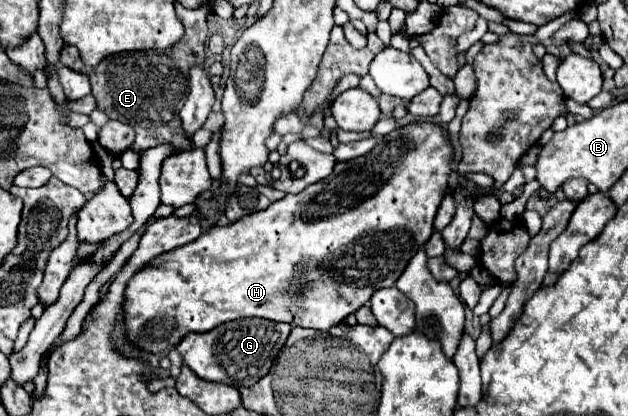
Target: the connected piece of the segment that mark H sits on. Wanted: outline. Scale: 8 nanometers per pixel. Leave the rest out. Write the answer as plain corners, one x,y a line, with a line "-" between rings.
412,122
404,128
396,128
390,134
384,136
384,140
380,140
372,152
356,158
356,160
348,160
348,162
336,162
334,172
320,180
318,184
312,184
308,188
304,188
300,194
286,194
282,200
272,202
264,212
256,212
250,214
246,218
240,218
234,224
228,226
214,226
210,230
206,230
198,240
176,248
172,252
166,252
162,256
156,258
156,262
148,264
144,270
140,270
126,286
126,294
124,294
124,316
126,316
126,326
128,326
128,338
130,342
134,342
136,346
140,346
142,350
150,350
150,352
164,352
170,346
176,346
186,334
190,332
206,332
216,328
222,322
228,320
236,320
236,318
244,318
244,316
258,316
258,318
266,318
272,322
286,322
290,326
302,326
302,328
314,328
314,330
330,330
332,326
340,324
346,316
354,314
358,308
362,308
364,304
368,304
368,300
372,298
372,294
380,288
390,288
396,284
396,280
400,278
400,274
404,272
408,260
426,244
426,240
432,236
434,230
434,216
444,200
444,196
448,194
448,178
450,172
454,168
456,160
454,160
454,146
450,142
448,132
434,122

